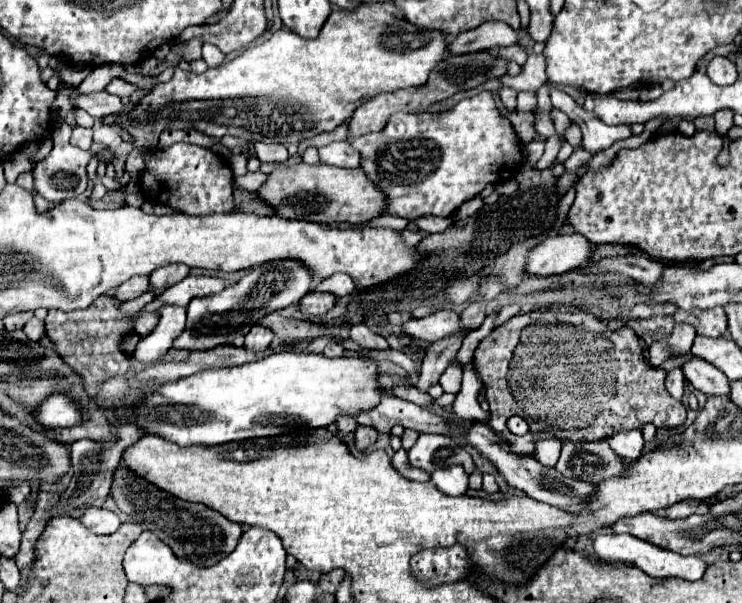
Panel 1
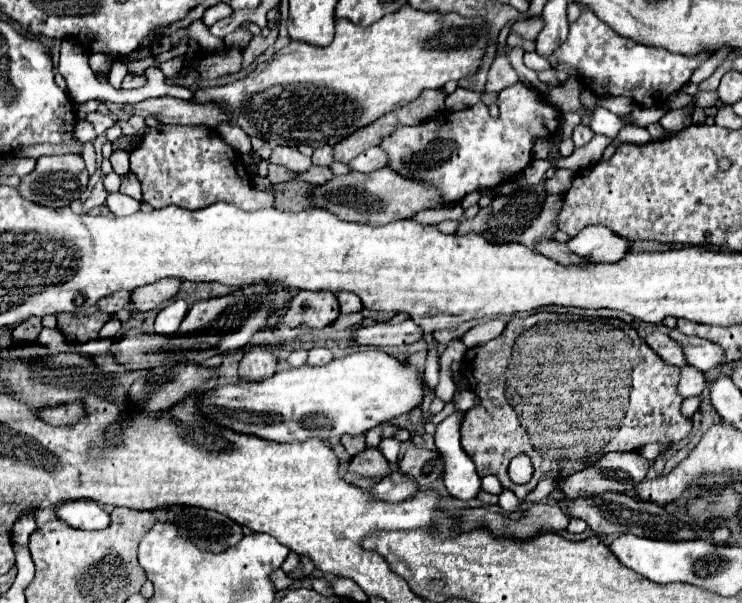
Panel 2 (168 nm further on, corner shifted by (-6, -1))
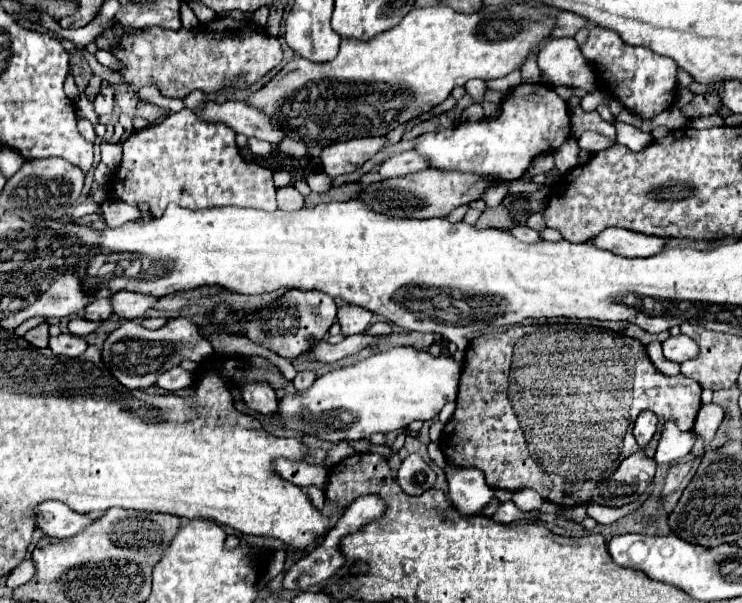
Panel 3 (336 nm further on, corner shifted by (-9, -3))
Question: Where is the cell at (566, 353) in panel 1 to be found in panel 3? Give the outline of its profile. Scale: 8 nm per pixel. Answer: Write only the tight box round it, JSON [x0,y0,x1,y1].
[440,324,702,508]

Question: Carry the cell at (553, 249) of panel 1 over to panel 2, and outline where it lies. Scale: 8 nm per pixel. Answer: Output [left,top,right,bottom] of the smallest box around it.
[567,226,631,262]

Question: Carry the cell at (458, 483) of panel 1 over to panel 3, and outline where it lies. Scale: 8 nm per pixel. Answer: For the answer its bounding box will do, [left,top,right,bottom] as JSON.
[444,466,494,516]

